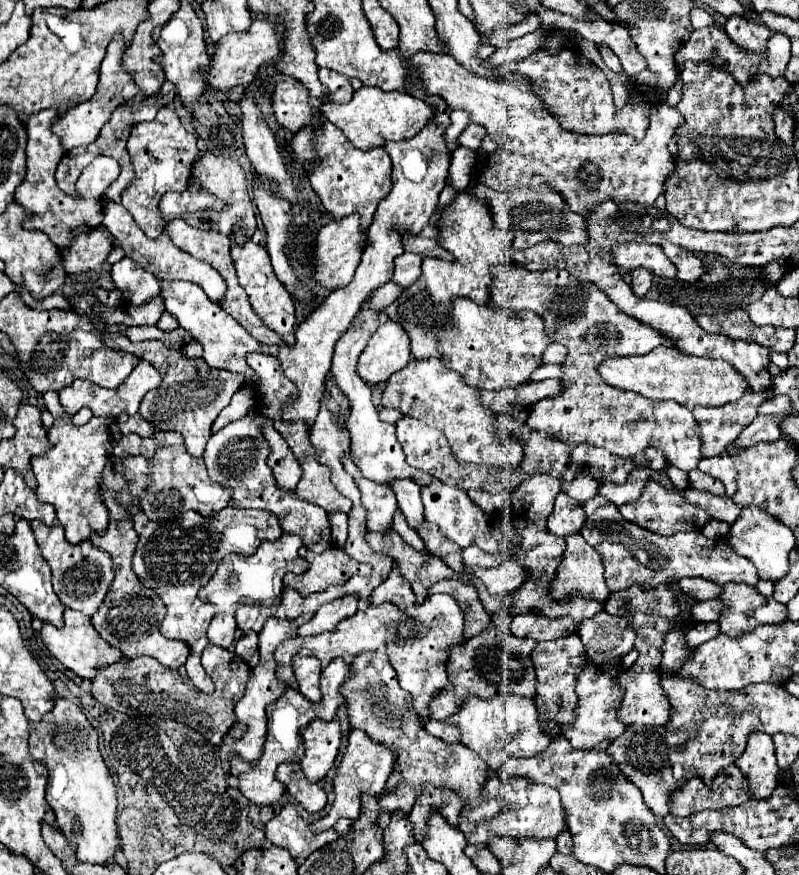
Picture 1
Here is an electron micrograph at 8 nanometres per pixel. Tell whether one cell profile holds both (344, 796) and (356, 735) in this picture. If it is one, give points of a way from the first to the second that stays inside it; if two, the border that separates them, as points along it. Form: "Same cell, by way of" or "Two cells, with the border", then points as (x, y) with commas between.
Same cell, by way of (350, 771)

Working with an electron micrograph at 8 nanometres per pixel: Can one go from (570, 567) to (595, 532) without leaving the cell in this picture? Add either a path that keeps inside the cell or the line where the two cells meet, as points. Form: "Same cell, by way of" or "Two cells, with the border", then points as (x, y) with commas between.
Two cells, with the border (580, 533), (587, 541), (587, 544), (592, 546), (592, 549), (595, 549), (602, 558), (609, 592)

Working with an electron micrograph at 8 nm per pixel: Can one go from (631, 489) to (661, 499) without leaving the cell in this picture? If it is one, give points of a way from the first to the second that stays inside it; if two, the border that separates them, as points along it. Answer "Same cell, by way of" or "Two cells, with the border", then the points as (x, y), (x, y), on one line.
Two cells, with the border (618, 507), (627, 502), (636, 501), (642, 494), (646, 483), (650, 480), (659, 481), (660, 485), (664, 486), (664, 489), (676, 488)

